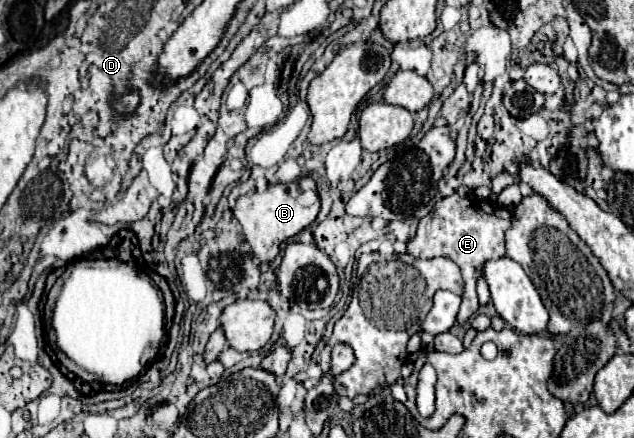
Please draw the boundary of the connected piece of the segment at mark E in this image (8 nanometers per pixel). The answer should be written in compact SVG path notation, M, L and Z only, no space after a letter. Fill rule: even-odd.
M451 194L435 204L431 214L427 214L417 228L415 238L409 240L407 252L415 258L449 258L453 260L463 274L463 302L457 314L457 324L467 322L479 310L477 300L477 280L483 278L483 266L487 260L505 256L503 232L513 226L513 212L499 206L493 200L479 200L473 196Z

